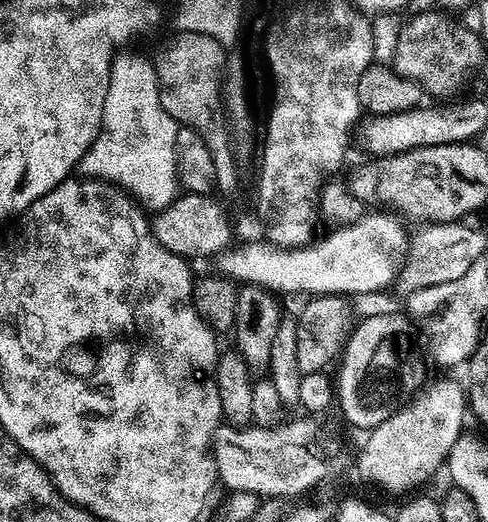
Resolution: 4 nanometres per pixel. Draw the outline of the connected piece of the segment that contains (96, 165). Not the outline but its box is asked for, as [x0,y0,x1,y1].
[80,52,180,211]

